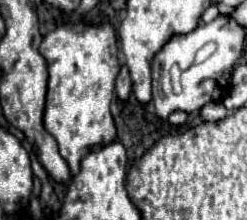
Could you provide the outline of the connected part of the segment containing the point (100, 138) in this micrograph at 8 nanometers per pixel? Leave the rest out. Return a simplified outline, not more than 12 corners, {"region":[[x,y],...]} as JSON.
{"region":[[107,21],[57,27],[43,125],[71,175],[117,135]]}

